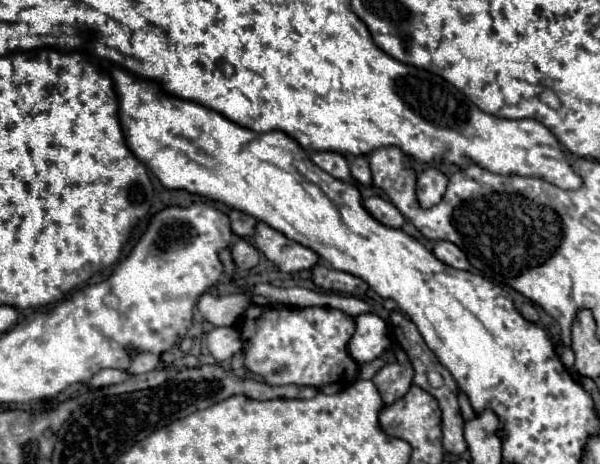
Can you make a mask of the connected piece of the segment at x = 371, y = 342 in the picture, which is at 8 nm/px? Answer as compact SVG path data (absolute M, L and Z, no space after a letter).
M364 313L356 317L356 333L348 343L350 355L360 363L370 363L384 355L390 345L388 325L374 313Z

